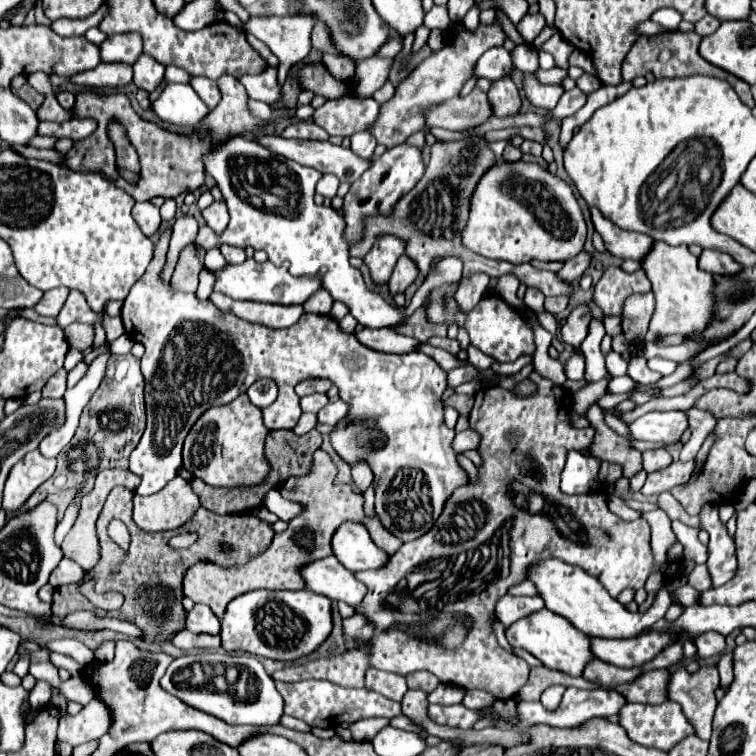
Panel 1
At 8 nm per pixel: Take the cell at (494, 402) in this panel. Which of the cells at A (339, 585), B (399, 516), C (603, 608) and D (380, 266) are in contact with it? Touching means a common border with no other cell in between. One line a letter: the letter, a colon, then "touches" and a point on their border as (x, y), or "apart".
A: touches (363, 584)
B: touches (439, 517)
C: touches (578, 567)
D: apart

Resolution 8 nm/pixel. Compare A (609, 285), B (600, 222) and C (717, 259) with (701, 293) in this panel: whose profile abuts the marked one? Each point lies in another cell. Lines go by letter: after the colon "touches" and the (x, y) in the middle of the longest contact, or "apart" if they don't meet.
A: touches (647, 278)
B: touches (647, 251)
C: touches (703, 269)

